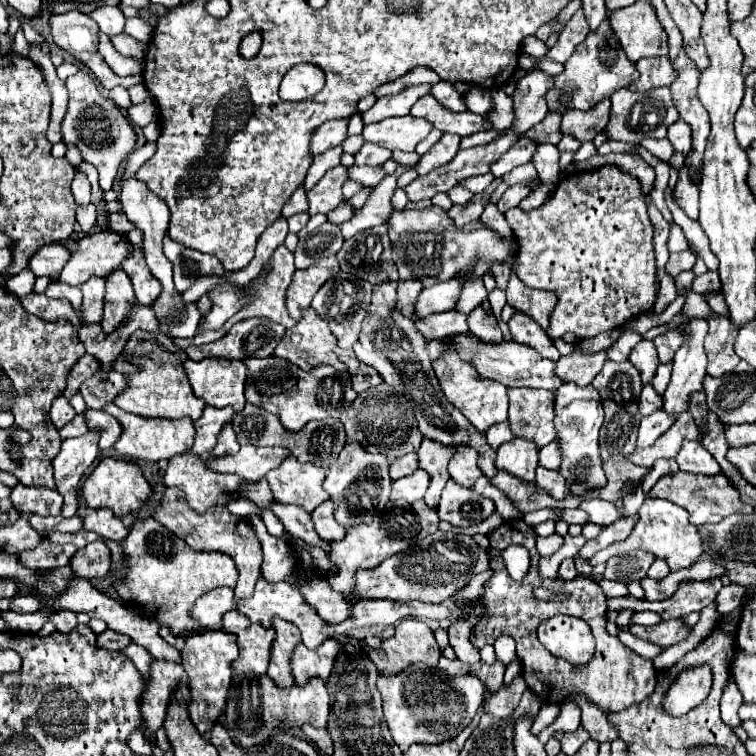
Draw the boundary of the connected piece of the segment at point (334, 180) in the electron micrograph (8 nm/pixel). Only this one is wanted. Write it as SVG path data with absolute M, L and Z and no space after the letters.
M336 166L332 170L328 170L322 180L308 192L308 200L310 200L310 214L328 214L330 210L334 210L340 202L342 202L342 194L340 188L346 182L346 168L344 166Z

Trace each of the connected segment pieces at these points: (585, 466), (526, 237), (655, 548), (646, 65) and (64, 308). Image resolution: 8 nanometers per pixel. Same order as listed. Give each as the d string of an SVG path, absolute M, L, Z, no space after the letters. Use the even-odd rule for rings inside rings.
M572 382L562 384L556 390L556 404L554 404L554 428L556 428L556 442L560 446L562 452L562 464L558 468L558 472L562 476L582 476L584 474L584 482L588 484L588 490L594 488L604 488L606 476L604 476L604 468L602 468L602 456L598 450L598 430L602 426L602 404L600 404L600 394L596 392L594 386L576 386Z
M602 166L592 172L566 174L548 200L530 212L512 208L506 212L506 220L516 238L516 262L514 274L536 290L548 290L558 296L558 306L550 316L548 336L552 340L566 332L574 332L580 338L594 338L602 332L612 332L632 318L648 312L658 294L656 286L656 256L652 240L652 222L646 212L646 196L640 182L620 172L614 166Z
M646 496L644 504L638 510L638 520L632 534L624 542L620 542L616 550L620 552L646 550L646 552L652 552L654 558L666 560L670 570L680 570L680 568L692 566L702 556L702 540L696 526L688 522L688 512L684 508L678 508L668 500Z
M668 56L658 58L642 58L636 62L640 78L630 86L632 90L650 90L658 86L670 86L676 78L676 70L672 68L672 60Z
M30 292L28 296L21 299L21 304L28 314L34 314L42 320L58 320L58 318L68 318L76 328L80 328L80 318L72 310L72 304L68 300L52 300L46 294L36 294Z

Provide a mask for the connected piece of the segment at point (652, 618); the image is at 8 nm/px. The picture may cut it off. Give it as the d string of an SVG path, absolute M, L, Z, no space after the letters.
M646 610L646 612L636 612L636 614L634 614L634 618L632 618L632 622L642 624L642 626L652 626L652 624L658 624L660 620L662 620L662 618L660 618L660 614L650 612L650 610Z

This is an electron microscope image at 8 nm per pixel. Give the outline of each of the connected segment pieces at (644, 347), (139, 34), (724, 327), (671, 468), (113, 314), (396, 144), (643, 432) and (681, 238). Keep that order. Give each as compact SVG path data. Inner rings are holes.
M638 342L630 354L630 362L640 372L642 384L650 384L656 374L656 368L658 368L658 356L656 356L654 344L652 342Z
M126 18L126 26L124 26L124 32L140 42L148 42L150 36L152 36L152 28L142 22L140 18Z
M706 316L708 320L708 336L704 340L704 350L708 356L708 374L722 376L732 372L740 358L734 352L734 342L738 336L738 328L730 324L726 316Z
M675 458L671 459L658 459L658 462L652 466L652 470L648 472L648 476L644 478L644 482L642 482L642 488L644 488L644 492L650 492L650 488L662 478L662 476L666 476L666 474L676 474L678 472L679 467L676 464Z
M116 270L106 278L106 294L104 294L104 312L100 326L104 332L116 330L126 318L134 304L134 290L128 274L124 270Z
M408 114L408 116L388 118L388 120L364 126L362 138L366 142L374 142L388 150L414 152L416 144L422 142L430 130L432 130L432 124L428 124L428 120L414 118Z
M658 410L658 412L650 414L648 418L642 418L640 428L638 428L636 448L646 448L646 446L654 444L654 440L660 434L664 434L670 426L672 426L672 418L664 410Z
M670 224L670 236L668 236L668 248L670 252L682 252L688 248L688 240L678 224Z

